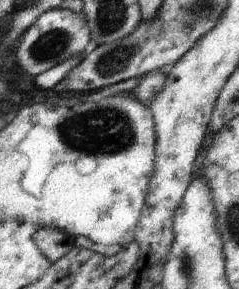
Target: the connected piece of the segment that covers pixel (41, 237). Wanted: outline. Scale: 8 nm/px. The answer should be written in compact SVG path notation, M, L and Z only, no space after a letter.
M38 228L34 234L37 248L51 263L57 262L65 254L69 254L74 247L75 237L56 228Z

